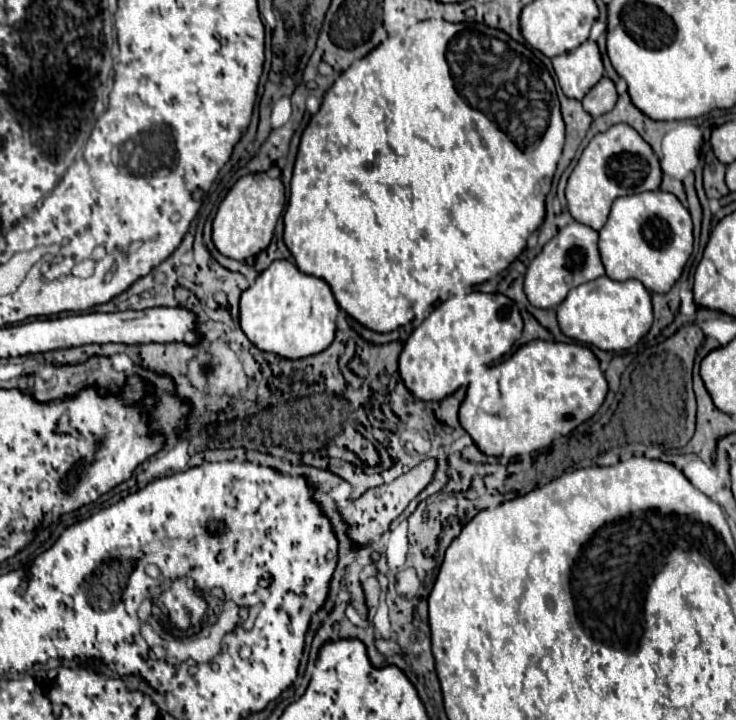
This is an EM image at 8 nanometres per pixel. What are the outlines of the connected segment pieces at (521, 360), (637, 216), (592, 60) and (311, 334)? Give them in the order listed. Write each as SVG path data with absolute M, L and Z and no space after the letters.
M536 339L522 345L510 359L488 367L478 379L470 381L458 415L464 431L482 453L492 457L514 457L548 447L554 439L568 435L576 425L598 411L606 391L608 383L600 371L600 363L586 345Z
M646 191L638 195L618 197L612 203L610 217L600 229L600 255L606 275L614 281L638 279L648 291L668 293L682 275L692 253L692 219L688 209L666 191Z
M590 39L574 51L554 57L552 65L564 95L572 99L582 99L604 75L598 45Z
M278 259L262 271L240 297L240 325L260 349L286 359L302 359L324 351L336 333L338 303L324 279L302 273L294 261Z

